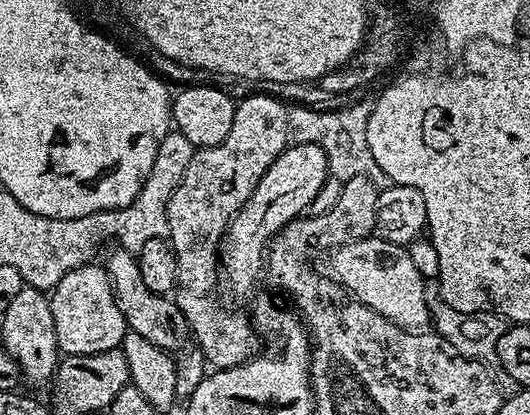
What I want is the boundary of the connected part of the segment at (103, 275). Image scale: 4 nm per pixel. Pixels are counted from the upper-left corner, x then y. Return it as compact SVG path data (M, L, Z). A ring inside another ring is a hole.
M96 265L79 266L66 272L50 291L54 330L61 355L97 354L117 349L123 343L126 327L112 291L112 282L107 269Z

